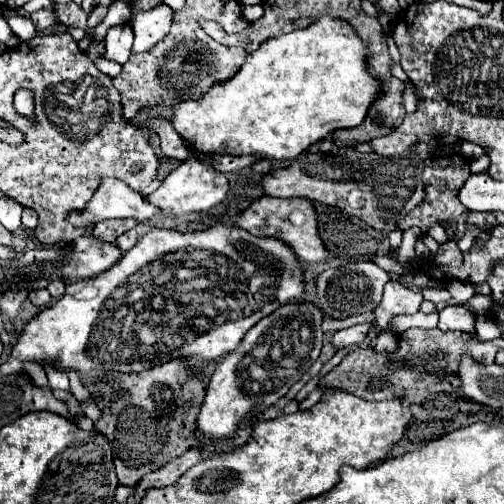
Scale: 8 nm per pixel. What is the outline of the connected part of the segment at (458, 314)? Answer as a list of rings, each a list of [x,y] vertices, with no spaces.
[[[448,305],[438,315],[440,315],[438,329],[442,331],[476,333],[476,315],[468,311],[464,305]]]

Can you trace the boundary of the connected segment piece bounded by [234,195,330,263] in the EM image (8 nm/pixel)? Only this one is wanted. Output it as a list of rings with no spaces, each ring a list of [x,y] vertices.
[[[262,195],[262,197],[254,199],[240,215],[234,217],[234,227],[246,229],[248,233],[252,233],[256,237],[280,239],[306,263],[318,263],[318,261],[326,261],[330,257],[322,239],[318,237],[316,211],[308,199],[280,199],[280,197]]]

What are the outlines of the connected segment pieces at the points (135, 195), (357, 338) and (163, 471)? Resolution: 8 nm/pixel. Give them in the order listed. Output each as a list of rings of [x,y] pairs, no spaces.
[[[104,177],[100,187],[96,189],[88,209],[84,213],[68,215],[68,223],[72,225],[88,225],[100,219],[126,219],[134,217],[138,221],[146,221],[158,215],[160,209],[146,201],[146,195],[130,189],[124,181],[114,177]]]
[[[366,321],[366,323],[358,323],[358,325],[354,325],[354,327],[336,331],[336,335],[334,335],[334,339],[332,339],[332,341],[334,341],[334,347],[336,347],[336,349],[342,349],[342,347],[348,347],[348,345],[360,343],[360,341],[366,337],[366,333],[370,331],[370,327],[372,327],[372,321]]]
[[[192,447],[186,453],[182,453],[180,457],[168,461],[164,467],[160,467],[158,471],[152,471],[148,475],[142,477],[142,481],[136,485],[134,489],[134,499],[136,503],[140,503],[140,497],[150,489],[150,487],[166,487],[176,483],[184,471],[188,471],[192,465],[196,465],[202,459],[202,449]]]

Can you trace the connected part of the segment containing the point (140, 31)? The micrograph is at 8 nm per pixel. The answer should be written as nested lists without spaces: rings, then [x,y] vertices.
[[[160,5],[156,9],[134,13],[132,15],[134,25],[134,53],[148,51],[156,41],[166,37],[170,25],[172,25],[172,9],[168,5]]]

